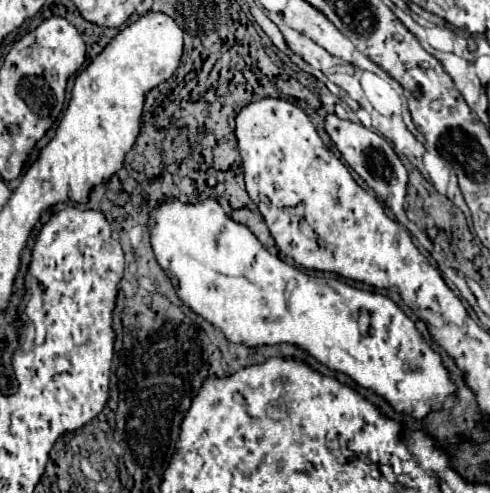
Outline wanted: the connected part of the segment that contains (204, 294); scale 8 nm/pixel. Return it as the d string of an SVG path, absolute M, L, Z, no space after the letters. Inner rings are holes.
M172 197L158 203L150 211L150 243L158 265L170 277L184 305L218 327L230 343L246 347L290 343L300 347L328 369L346 373L360 387L388 401L396 413L410 415L416 421L422 421L432 411L442 411L444 403L458 391L442 355L424 341L416 323L390 297L352 287L340 279L314 277L284 263L246 225L234 221L216 197L200 203L182 203L178 197ZM362 311L370 313L368 335L358 325Z

